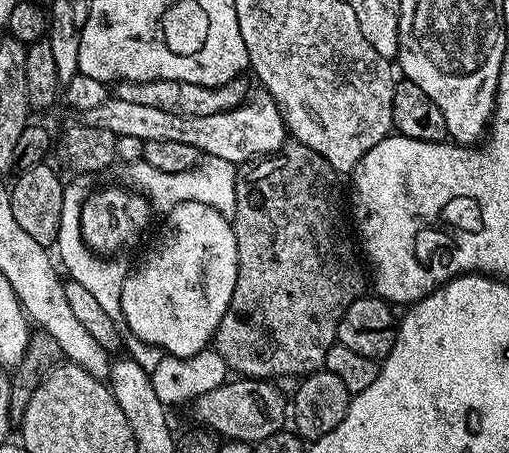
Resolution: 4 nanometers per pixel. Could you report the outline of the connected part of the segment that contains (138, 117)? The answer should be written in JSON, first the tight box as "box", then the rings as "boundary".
{"box":[82,95,289,163],"boundary":[[[117,95],[108,96],[106,101],[97,103],[82,114],[82,124],[104,129],[114,133],[116,138],[133,136],[145,142],[149,139],[174,139],[176,143],[189,143],[200,154],[217,159],[229,159],[236,163],[246,163],[252,159],[265,157],[282,149],[289,137],[289,130],[283,124],[283,115],[278,105],[270,99],[262,99],[239,105],[236,109],[221,111],[213,115],[169,115],[169,111],[160,111],[158,107],[145,107],[145,103],[129,103]]]}

